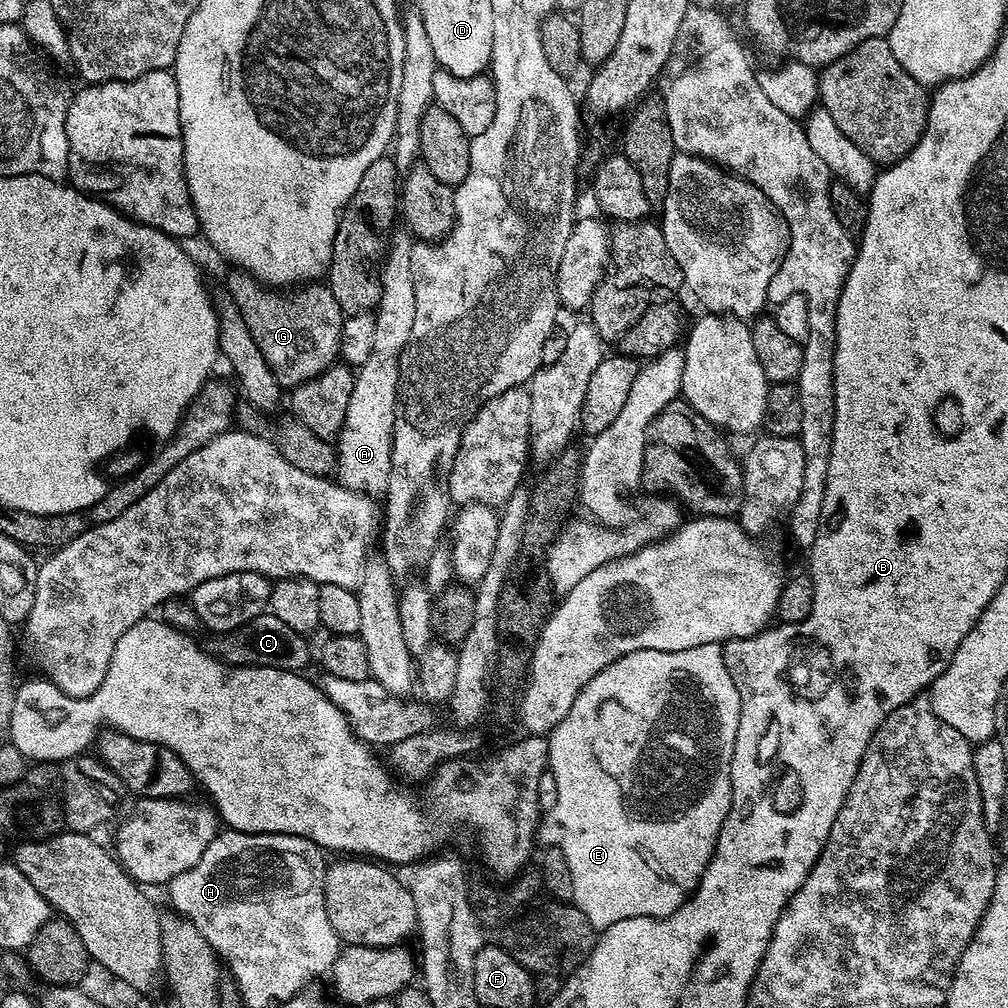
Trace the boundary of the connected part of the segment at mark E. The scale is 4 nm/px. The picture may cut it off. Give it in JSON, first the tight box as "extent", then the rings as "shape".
{"extent":[542,644,740,930],"shape":[[[707,644],[694,646],[690,650],[638,650],[634,654],[626,654],[618,658],[606,670],[602,670],[574,698],[574,706],[562,722],[547,737],[548,763],[553,784],[556,785],[554,806],[546,809],[548,816],[542,820],[542,828],[548,831],[549,845],[561,848],[566,854],[566,863],[570,865],[570,878],[574,878],[574,894],[572,900],[576,907],[586,914],[593,929],[603,930],[614,922],[622,922],[622,918],[631,916],[669,916],[674,914],[688,901],[710,858],[716,849],[718,834],[726,822],[726,814],[730,810],[732,787],[730,786],[730,766],[734,754],[734,738],[738,734],[738,718],[740,717],[740,699],[734,686],[734,678],[730,678],[730,670],[726,670],[724,650],[721,645]]]}

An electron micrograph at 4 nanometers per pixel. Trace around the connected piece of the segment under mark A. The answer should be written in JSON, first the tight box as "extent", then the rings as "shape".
{"extent":[335,231,414,498],"shape":[[[393,231],[382,267],[378,272],[380,301],[374,309],[374,342],[370,358],[355,369],[354,390],[346,406],[346,418],[335,441],[335,479],[344,488],[380,498],[387,493],[390,482],[390,454],[396,417],[396,390],[400,381],[400,359],[410,329],[414,327],[414,278],[410,270],[413,237],[407,231]]]}

